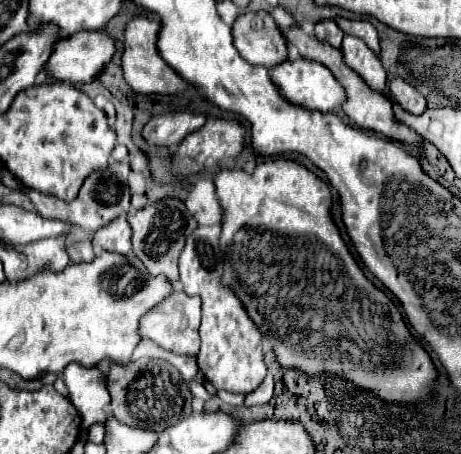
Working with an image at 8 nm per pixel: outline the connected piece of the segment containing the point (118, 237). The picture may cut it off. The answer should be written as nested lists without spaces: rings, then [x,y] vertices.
[[[117,217],[105,229],[99,229],[93,237],[93,245],[103,251],[127,255],[131,251],[131,229],[125,217]]]

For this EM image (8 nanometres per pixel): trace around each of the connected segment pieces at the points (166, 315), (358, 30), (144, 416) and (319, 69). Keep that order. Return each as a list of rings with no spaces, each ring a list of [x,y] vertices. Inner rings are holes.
[[[175,285],[169,297],[165,297],[161,303],[157,303],[149,313],[145,313],[139,321],[139,335],[141,339],[151,339],[157,345],[161,345],[167,351],[173,351],[177,355],[189,355],[197,357],[199,353],[199,323],[201,323],[201,299],[189,297],[185,291]]]
[[[335,19],[335,23],[347,33],[347,35],[353,35],[353,37],[359,37],[365,41],[365,45],[379,53],[379,37],[377,37],[377,31],[375,27],[369,23],[369,21],[347,21],[347,19]]]
[[[139,359],[129,365],[111,363],[107,373],[107,389],[111,395],[113,417],[129,427],[159,433],[191,413],[193,395],[189,393],[187,383],[181,379],[179,371],[163,359]]]
[[[303,57],[293,59],[293,61],[285,59],[283,63],[279,63],[271,69],[269,77],[271,77],[273,85],[279,89],[279,93],[285,97],[285,101],[289,101],[291,105],[299,105],[303,109],[327,113],[345,101],[345,91],[339,85],[339,81],[333,77],[333,73],[329,73],[329,69],[325,69],[317,61],[309,61]]]

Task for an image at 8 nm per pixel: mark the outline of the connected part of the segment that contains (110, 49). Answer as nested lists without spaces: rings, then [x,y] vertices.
[[[99,31],[99,33],[75,33],[73,37],[67,37],[65,41],[55,43],[55,49],[49,55],[43,69],[51,81],[53,79],[55,81],[67,81],[71,85],[89,83],[111,61],[113,53],[115,53],[115,43],[107,33],[103,33],[103,31]]]

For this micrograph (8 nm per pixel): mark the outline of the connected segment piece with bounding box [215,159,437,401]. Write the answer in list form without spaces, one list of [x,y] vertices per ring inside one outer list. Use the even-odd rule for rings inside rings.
[[[275,159],[275,161],[267,161],[267,163],[257,165],[253,175],[249,175],[241,169],[221,171],[215,177],[215,189],[217,189],[217,195],[219,195],[221,207],[225,211],[223,225],[221,225],[223,227],[221,253],[225,255],[223,285],[229,285],[235,291],[235,295],[243,301],[249,317],[259,325],[259,329],[273,335],[277,361],[285,369],[295,367],[295,369],[301,369],[303,373],[345,373],[345,377],[353,377],[353,381],[357,381],[359,389],[367,389],[369,393],[377,395],[383,401],[389,401],[389,397],[393,397],[393,401],[425,401],[429,397],[429,391],[431,391],[431,387],[435,385],[435,379],[437,379],[437,371],[435,371],[427,351],[423,349],[423,345],[417,339],[411,337],[411,333],[409,333],[403,317],[399,315],[397,307],[393,305],[391,297],[387,297],[383,291],[373,287],[373,283],[363,275],[357,261],[349,253],[345,241],[339,235],[339,229],[335,227],[335,223],[329,217],[331,193],[329,193],[329,187],[327,187],[325,181],[321,181],[317,175],[313,175],[311,171],[307,171],[303,165],[299,165],[295,161]]]

